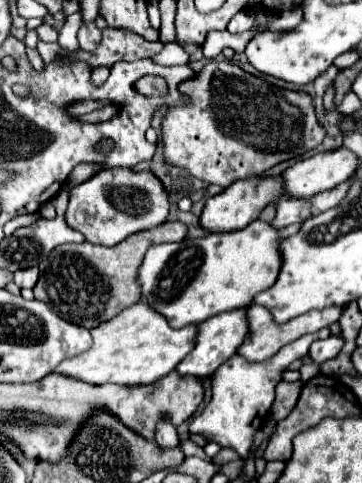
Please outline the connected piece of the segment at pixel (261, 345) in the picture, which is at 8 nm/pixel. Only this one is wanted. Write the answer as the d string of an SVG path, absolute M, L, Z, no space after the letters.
M252 305L252 307L248 307L248 335L244 337L244 341L236 353L242 355L250 363L264 363L264 361L272 359L284 345L296 341L298 337L302 337L306 333L316 333L322 327L330 327L332 323L336 323L340 319L340 313L342 313L340 307L326 307L324 311L308 311L304 315L298 315L296 319L290 319L288 323L278 325L278 323L272 323L268 309Z

